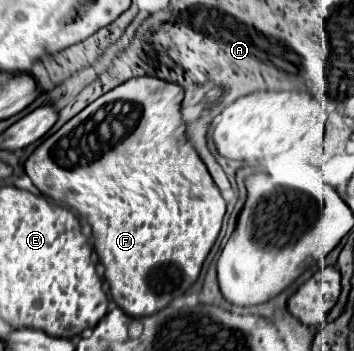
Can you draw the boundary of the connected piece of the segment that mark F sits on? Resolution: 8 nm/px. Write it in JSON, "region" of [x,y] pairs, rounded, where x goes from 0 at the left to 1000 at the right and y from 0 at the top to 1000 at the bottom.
{"region":[[[401,217],[401,222],[373,222],[339,245],[328,245],[322,256],[288,268],[277,285],[266,285],[260,296],[249,296],[232,319],[220,319],[203,342],[192,342],[164,376],[153,376],[147,387],[136,387],[102,427],[96,439],[73,456],[68,479],[73,496],[90,507],[96,530],[130,553],[136,564],[147,564],[153,575],[186,575],[198,593],[209,593],[220,604],[226,621],[237,621],[254,650],[260,667],[271,678],[271,718],[299,764],[299,798],[311,809],[311,838],[316,855],[367,900],[424,900],[458,877],[469,877],[492,849],[514,843],[554,798],[559,781],[571,769],[571,752],[593,718],[593,707],[605,701],[621,650],[627,650],[627,621],[638,610],[638,575],[621,558],[621,541],[610,536],[605,513],[593,507],[576,462],[565,456],[559,433],[548,433],[548,416],[531,405],[531,382],[525,382],[525,353],[514,342],[508,325],[508,296],[520,279],[520,251],[492,239],[492,234],[469,234],[469,228],[446,228],[435,217]]]}

